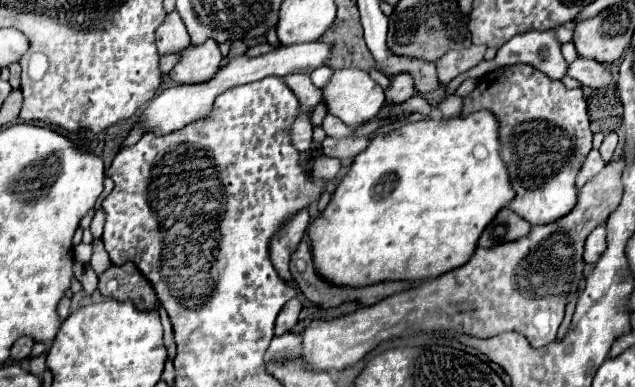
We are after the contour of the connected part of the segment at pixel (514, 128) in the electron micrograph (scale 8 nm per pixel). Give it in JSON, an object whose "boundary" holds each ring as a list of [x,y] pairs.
{"boundary":[[[514,64],[496,68],[490,74],[478,80],[478,86],[472,94],[464,98],[462,116],[468,116],[476,110],[488,110],[498,118],[500,130],[500,154],[508,166],[508,176],[514,190],[514,200],[508,204],[516,214],[520,214],[530,224],[546,224],[566,216],[576,206],[576,186],[574,178],[592,150],[592,132],[586,112],[586,100],[580,88],[568,90],[560,80],[550,80],[546,74],[528,64]]]}

